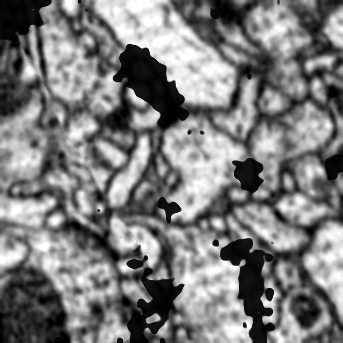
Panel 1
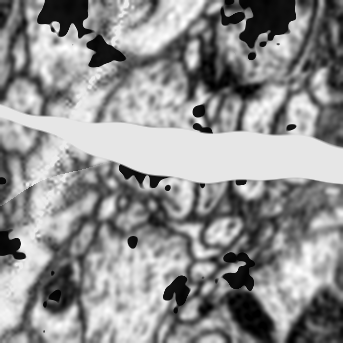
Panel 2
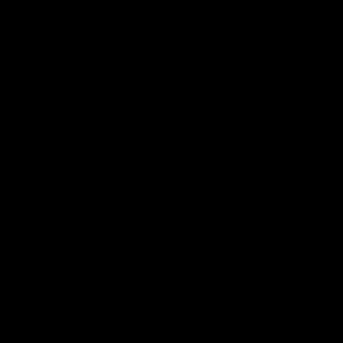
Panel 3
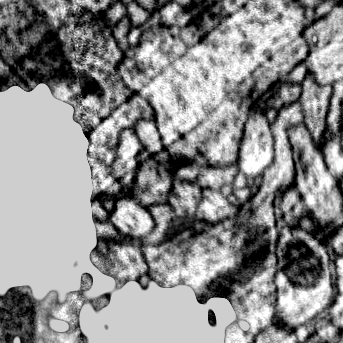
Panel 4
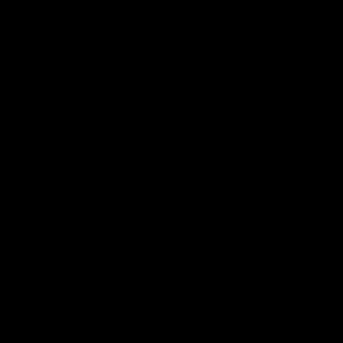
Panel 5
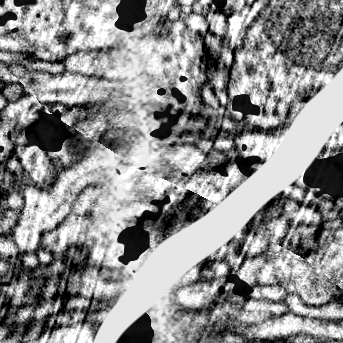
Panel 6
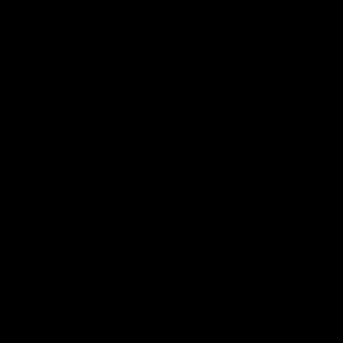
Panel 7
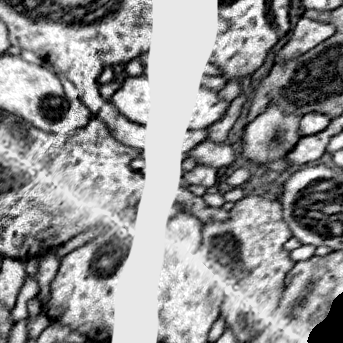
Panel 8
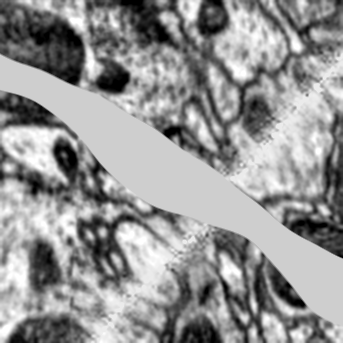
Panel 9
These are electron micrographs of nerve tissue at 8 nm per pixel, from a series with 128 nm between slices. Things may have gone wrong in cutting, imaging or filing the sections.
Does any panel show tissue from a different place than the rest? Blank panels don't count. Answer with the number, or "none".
6

